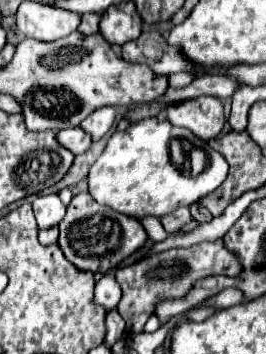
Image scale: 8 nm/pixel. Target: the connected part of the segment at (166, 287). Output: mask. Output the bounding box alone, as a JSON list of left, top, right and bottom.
[115,239,243,333]

